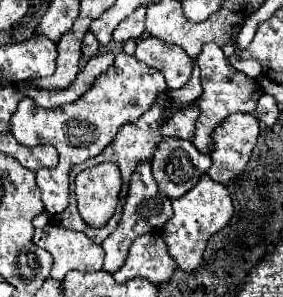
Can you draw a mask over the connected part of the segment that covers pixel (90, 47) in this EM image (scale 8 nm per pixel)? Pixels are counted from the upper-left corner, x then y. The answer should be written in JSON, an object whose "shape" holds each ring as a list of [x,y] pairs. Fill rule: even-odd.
{"shape":[[[88,31],[88,33],[84,35],[84,41],[82,41],[82,55],[86,55],[86,57],[94,57],[94,55],[98,53],[98,49],[100,49],[100,43],[98,43],[96,37]]]}

